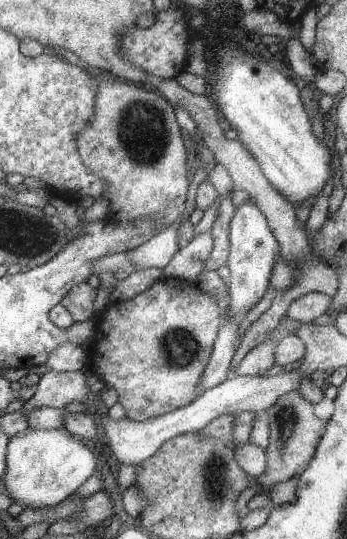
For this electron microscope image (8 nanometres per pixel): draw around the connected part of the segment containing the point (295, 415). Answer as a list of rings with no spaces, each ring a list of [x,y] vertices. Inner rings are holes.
[[[291,391],[278,398],[278,401],[268,408],[264,416],[270,424],[270,443],[266,448],[268,463],[266,471],[253,482],[259,491],[269,491],[279,482],[287,482],[291,478],[299,476],[307,464],[311,462],[319,447],[323,436],[321,430],[326,428],[326,423],[315,416],[315,406],[309,402],[301,391]]]

